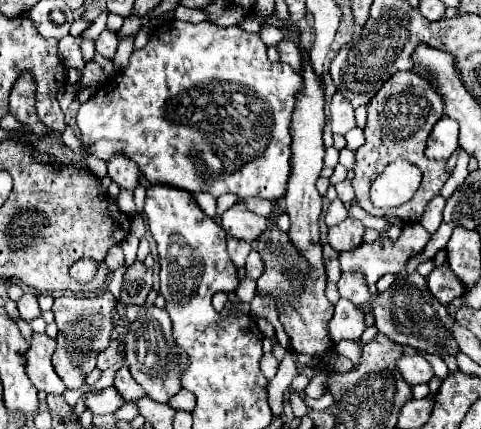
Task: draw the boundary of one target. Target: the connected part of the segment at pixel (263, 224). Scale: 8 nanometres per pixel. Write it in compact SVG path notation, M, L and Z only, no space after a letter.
M234 204L228 212L224 212L220 220L220 226L228 236L246 242L254 242L256 238L260 238L260 234L264 234L264 230L268 230L268 226L272 224L270 218L256 216L244 204Z

